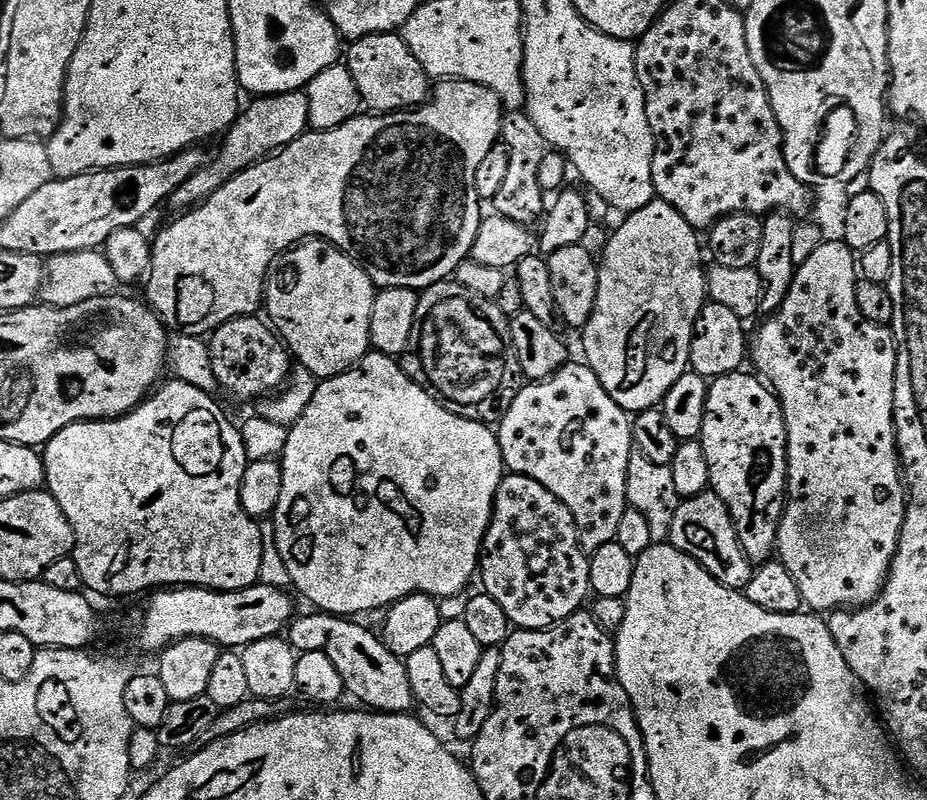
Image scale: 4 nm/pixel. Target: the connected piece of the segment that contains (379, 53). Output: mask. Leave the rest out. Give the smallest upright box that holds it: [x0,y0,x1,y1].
[346,32,430,113]

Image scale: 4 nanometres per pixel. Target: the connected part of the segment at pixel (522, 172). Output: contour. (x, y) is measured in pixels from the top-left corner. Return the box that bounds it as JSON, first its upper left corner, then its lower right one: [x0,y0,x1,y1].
[495,111,550,226]

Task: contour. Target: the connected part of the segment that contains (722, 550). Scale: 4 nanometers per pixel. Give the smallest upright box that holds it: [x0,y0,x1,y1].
[668,490,754,590]

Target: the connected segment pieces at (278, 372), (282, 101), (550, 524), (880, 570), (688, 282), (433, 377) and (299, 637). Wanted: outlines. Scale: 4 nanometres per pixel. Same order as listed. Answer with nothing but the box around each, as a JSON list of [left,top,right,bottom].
[[207,315,294,402],[170,91,310,214],[478,475,590,632],[750,239,908,614],[582,198,708,414],[402,278,522,425],[286,610,417,713]]

